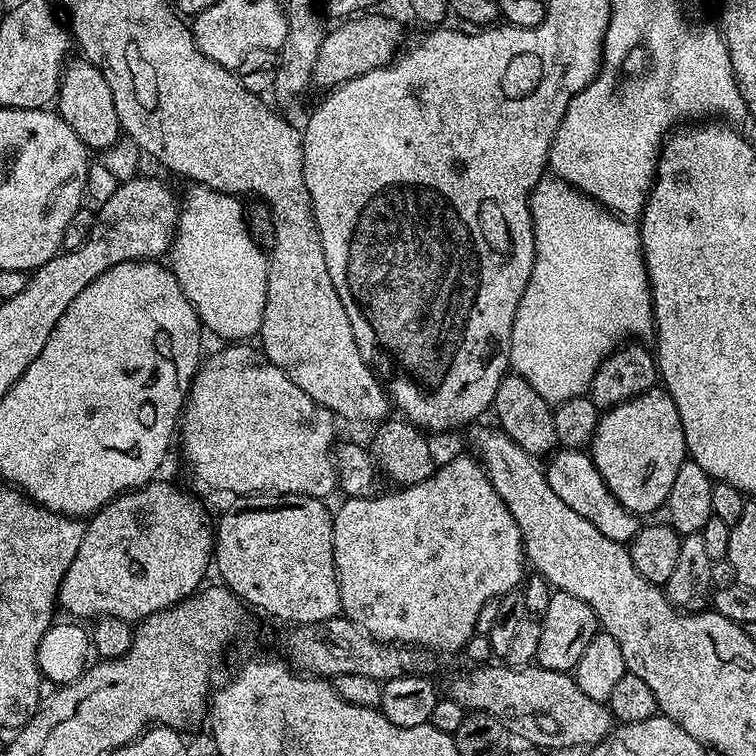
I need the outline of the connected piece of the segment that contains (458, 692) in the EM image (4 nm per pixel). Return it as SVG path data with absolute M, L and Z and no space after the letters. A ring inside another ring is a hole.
M472 666L469 672L460 672L448 684L447 699L458 702L458 706L462 706L468 712L485 712L494 718L498 718L498 722L502 722L502 726L506 726L506 730L513 737L516 736L520 740L525 740L528 744L533 744L536 748L576 748L579 744L583 746L591 746L599 744L600 741L607 738L614 728L614 721L611 712L608 711L607 703L589 698L587 694L582 694L582 690L575 682L575 679L567 672L555 672L554 670L546 670L539 666L529 666L526 668L513 668L511 666L503 666L504 668L492 668L493 666Z

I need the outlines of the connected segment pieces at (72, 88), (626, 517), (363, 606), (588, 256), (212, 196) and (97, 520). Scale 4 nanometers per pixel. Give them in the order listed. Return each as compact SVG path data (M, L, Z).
M83 58L73 59L65 67L60 78L60 94L58 111L60 117L68 123L70 130L82 138L82 142L90 150L103 150L121 139L122 129L118 122L118 110L114 110L114 94L110 86L106 86L106 78L93 64Z
M578 448L553 451L547 457L544 477L546 482L550 482L550 490L554 490L554 494L558 494L558 498L570 506L570 510L576 511L581 518L586 518L586 522L590 522L590 526L595 526L601 534L606 534L610 542L627 545L636 537L636 531L642 526L641 521L636 521L639 520L637 513L626 510L626 506L622 506L622 502L610 494L602 474L598 474L587 451Z
M472 454L456 456L453 460L446 461L445 464L443 461L432 476L426 478L426 482L409 484L399 490L392 491L396 492L390 493L389 496L377 494L369 497L348 498L343 501L345 504L340 509L335 509L332 517L332 549L334 550L336 577L340 587L340 606L343 615L356 623L369 636L386 644L407 644L429 649L436 654L456 651L459 653L475 633L478 610L482 610L482 606L486 606L486 602L513 591L525 579L526 557L522 534L518 530L518 522L514 522L514 514L510 514L506 502L502 502L502 498L498 498L498 490L494 490L484 465Z
M545 178L539 180L530 197L532 206L532 229L534 230L534 246L536 257L530 274L530 282L518 302L518 310L512 327L512 355L510 357L510 368L517 376L521 376L542 398L549 404L555 406L564 400L575 396L583 396L592 387L594 374L600 369L601 364L607 360L608 355L625 342L633 338L651 337L654 332L654 321L652 319L652 289L648 287L648 271L644 265L644 251L640 241L640 229L635 223L629 222L603 208L597 200L579 192L573 184L568 184L559 178Z
M192 186L189 189L182 196L180 218L176 222L176 235L170 249L171 270L207 331L209 328L214 335L221 336L224 339L221 341L224 342L247 341L259 333L264 321L269 257L259 244L252 241L248 232L245 205L237 197L203 186Z
M157 478L133 492L123 492L105 508L92 513L84 525L82 546L78 546L78 554L74 554L74 562L70 562L70 570L66 570L62 578L58 604L63 611L65 608L69 612L69 617L84 622L95 621L101 616L139 622L150 614L173 608L193 595L205 583L204 575L208 568L210 572L213 560L214 528L211 523L208 525L203 506L178 485Z

